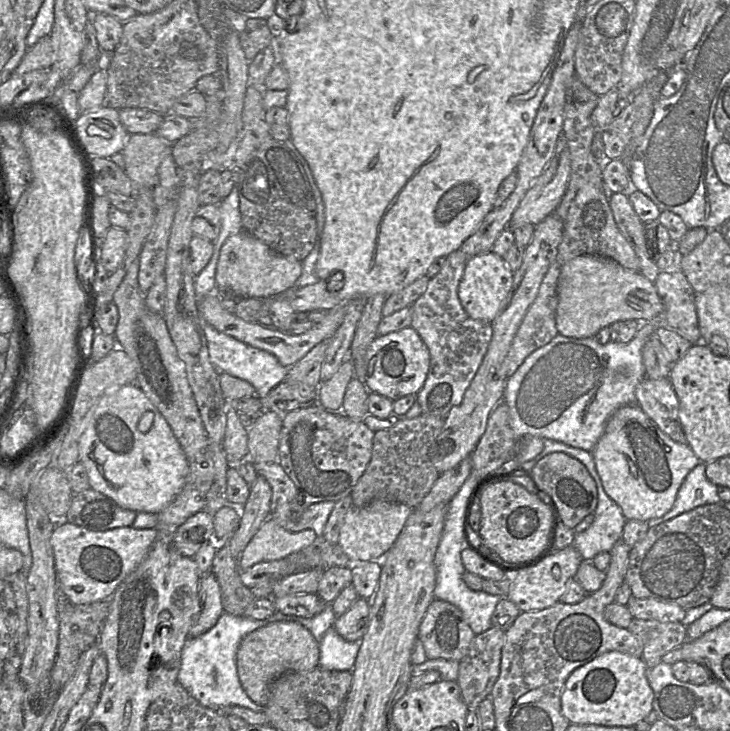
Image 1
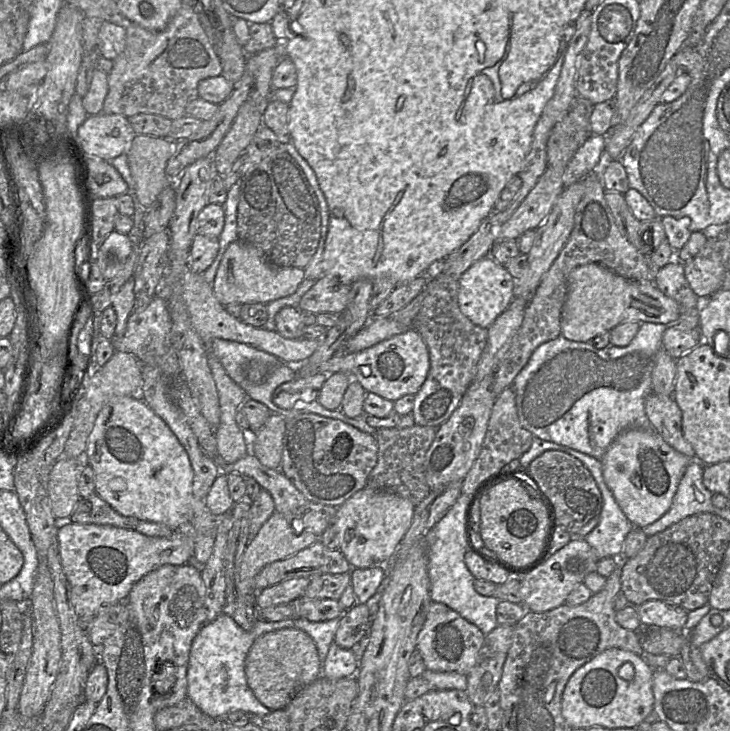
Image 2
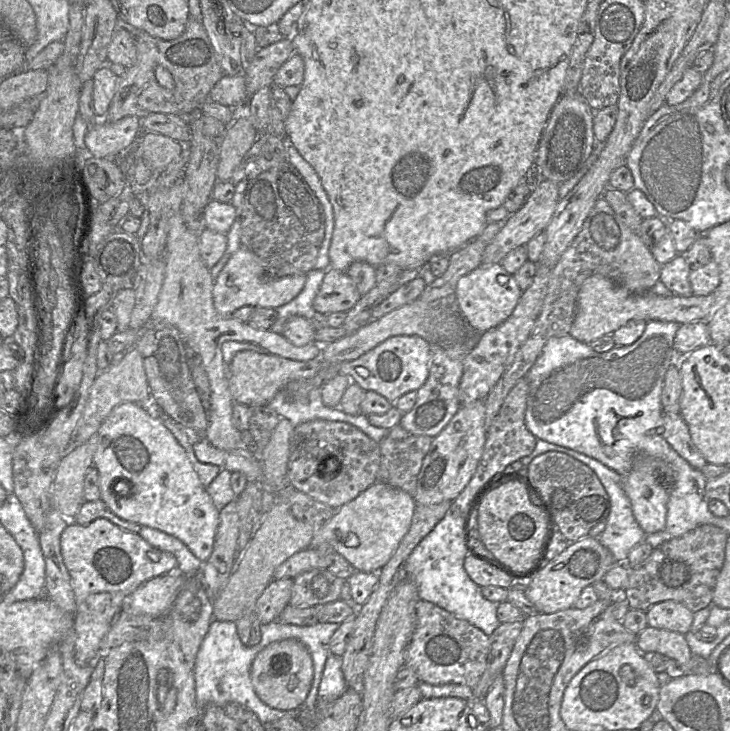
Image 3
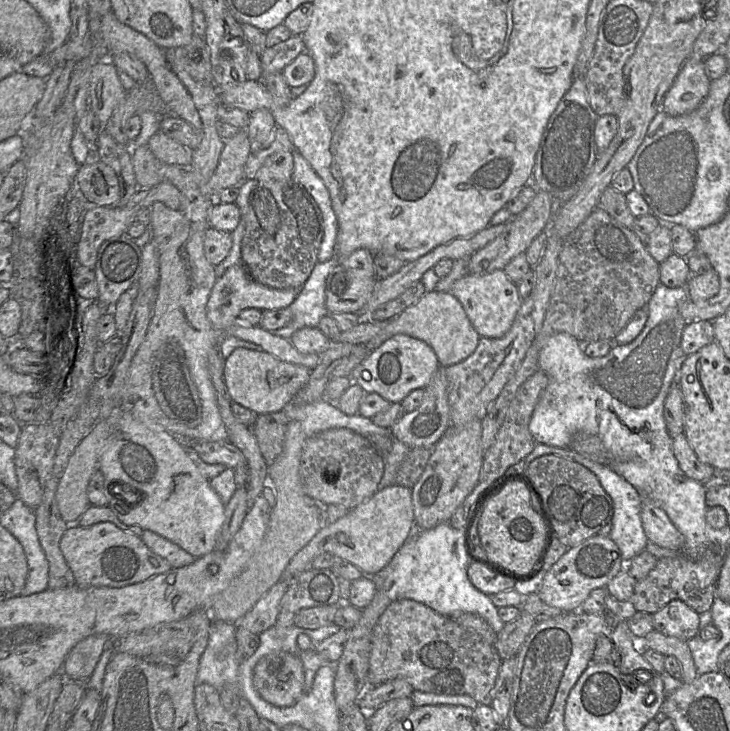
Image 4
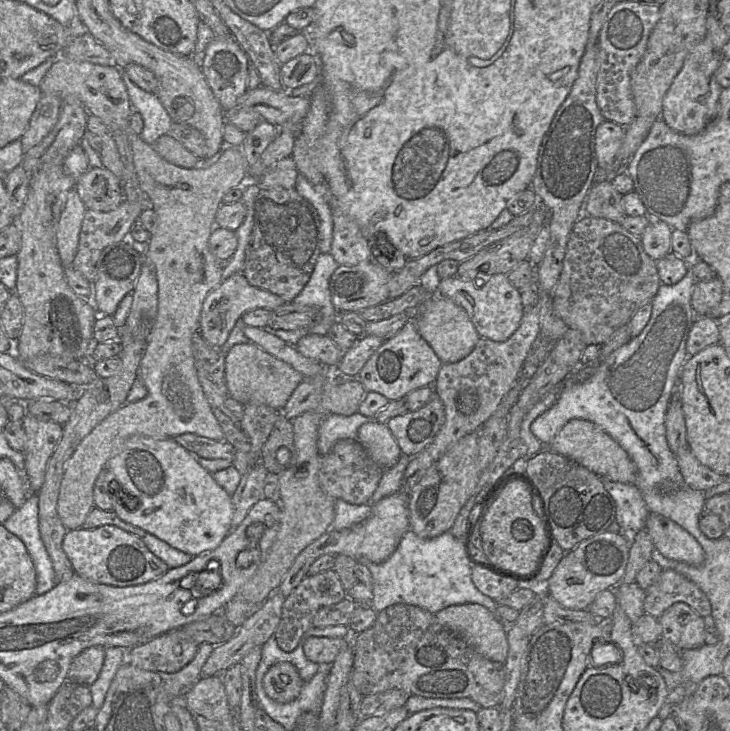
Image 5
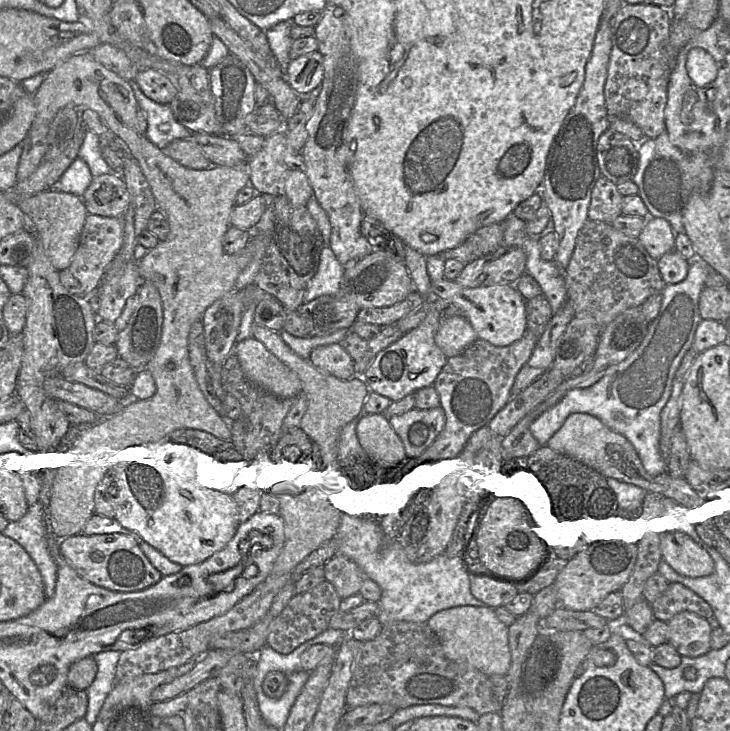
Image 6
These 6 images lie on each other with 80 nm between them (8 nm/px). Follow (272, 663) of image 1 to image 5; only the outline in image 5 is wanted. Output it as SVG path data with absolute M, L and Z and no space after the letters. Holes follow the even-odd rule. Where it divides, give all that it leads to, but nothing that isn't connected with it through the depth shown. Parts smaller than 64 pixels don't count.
M278 662L272 665L262 680L266 695L281 704L295 700L301 691L303 681L297 668L290 662Z

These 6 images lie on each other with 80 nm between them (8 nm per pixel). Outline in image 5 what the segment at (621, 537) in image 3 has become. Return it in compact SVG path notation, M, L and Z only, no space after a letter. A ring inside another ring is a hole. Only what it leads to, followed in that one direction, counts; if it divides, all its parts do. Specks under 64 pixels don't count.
M602 479L602 483L615 501L616 522L620 526L620 533L632 544L639 531L645 528L648 516L641 492L635 485L608 479Z

